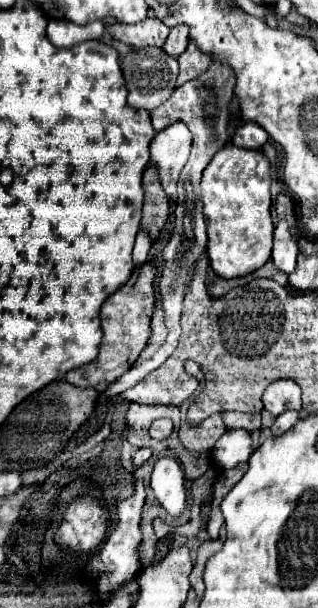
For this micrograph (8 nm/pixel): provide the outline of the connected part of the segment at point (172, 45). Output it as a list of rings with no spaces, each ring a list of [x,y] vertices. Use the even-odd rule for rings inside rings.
[[[184,23],[180,27],[172,27],[170,35],[168,35],[166,43],[164,43],[164,51],[168,55],[176,57],[176,55],[184,53],[186,45],[188,45],[188,27],[184,27]]]

